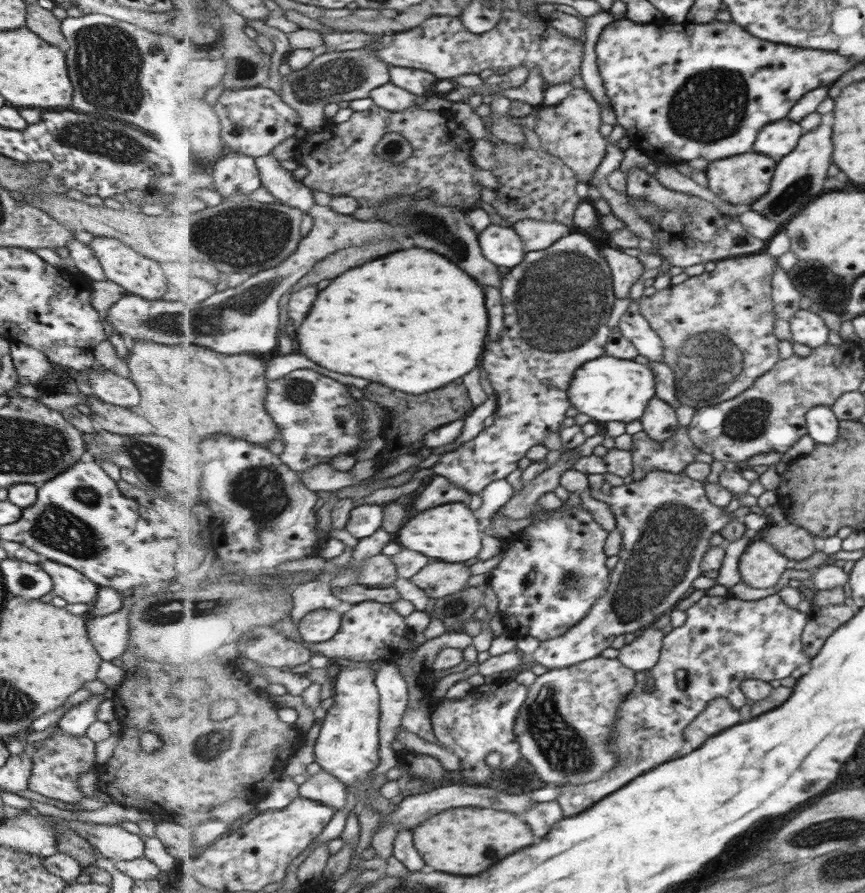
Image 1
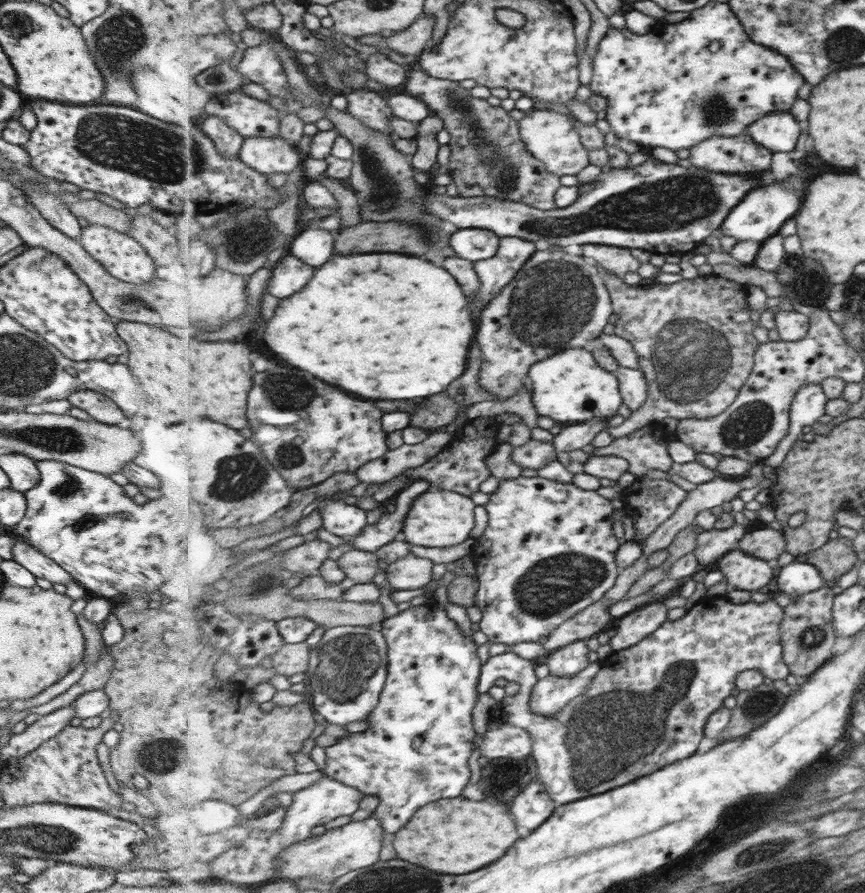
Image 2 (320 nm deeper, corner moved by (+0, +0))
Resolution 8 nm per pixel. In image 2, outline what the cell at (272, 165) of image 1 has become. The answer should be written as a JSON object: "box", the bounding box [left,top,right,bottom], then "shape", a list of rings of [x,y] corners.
{"box":[239,136,305,175],"shape":[[[280,136],[246,138],[239,156],[245,164],[266,175],[289,175],[305,158],[299,153],[299,146],[291,146]]]}

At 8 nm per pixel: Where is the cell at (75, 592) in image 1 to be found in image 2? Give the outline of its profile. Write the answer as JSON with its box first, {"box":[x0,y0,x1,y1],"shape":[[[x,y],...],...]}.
{"box":[12,536,72,586],"shape":[[[12,536],[12,560],[25,568],[33,577],[47,580],[51,584],[67,586],[72,581],[71,576],[63,571],[53,560],[47,559],[41,552],[25,544],[17,536]]]}

